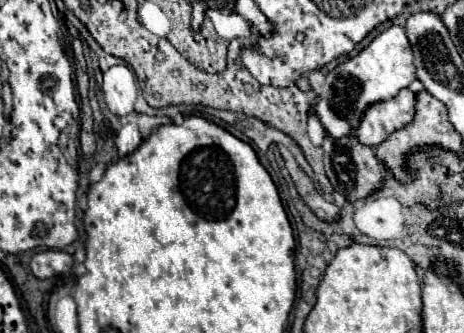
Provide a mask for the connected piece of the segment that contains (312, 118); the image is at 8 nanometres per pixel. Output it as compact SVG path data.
M316 97L309 109L307 131L312 144L315 147L321 147L324 141L325 131L324 128L321 126L321 123L319 122L319 119L317 118L317 115L313 110L313 104L315 104L317 100L318 98Z

